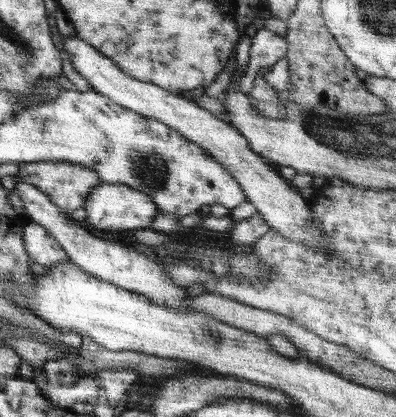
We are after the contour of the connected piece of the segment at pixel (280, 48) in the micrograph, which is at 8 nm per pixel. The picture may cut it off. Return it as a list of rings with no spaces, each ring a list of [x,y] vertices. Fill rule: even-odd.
[[[266,28],[259,30],[252,38],[249,50],[249,64],[239,83],[239,91],[249,95],[253,81],[261,68],[275,65],[288,56],[288,40]]]

